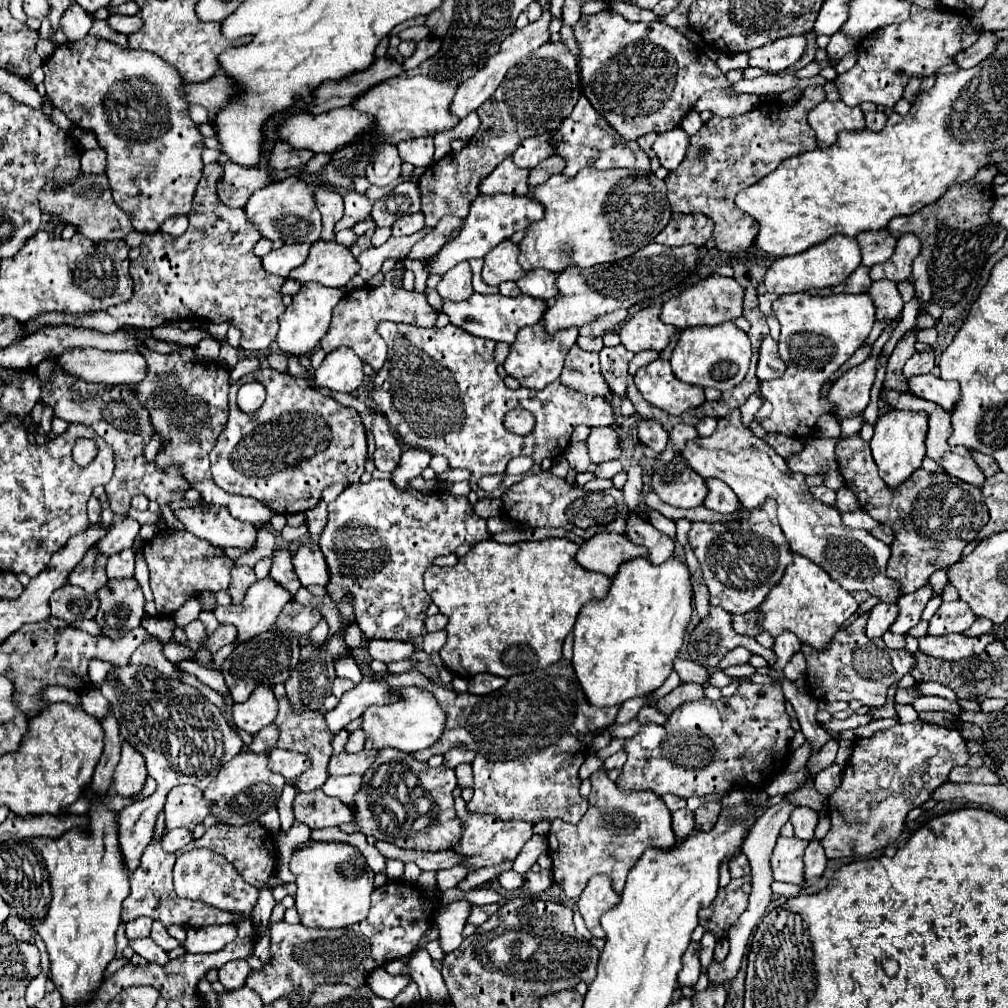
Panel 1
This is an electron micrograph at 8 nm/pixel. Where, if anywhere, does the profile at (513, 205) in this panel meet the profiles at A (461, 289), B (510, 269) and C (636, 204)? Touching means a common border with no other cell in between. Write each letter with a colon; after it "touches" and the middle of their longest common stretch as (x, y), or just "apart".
A: touches (454, 266)
B: touches (496, 246)
C: touches (540, 205)

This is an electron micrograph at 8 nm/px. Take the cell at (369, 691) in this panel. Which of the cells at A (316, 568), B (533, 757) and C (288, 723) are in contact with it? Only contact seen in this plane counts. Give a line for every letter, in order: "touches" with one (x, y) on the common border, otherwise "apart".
A: apart
B: touches (383, 681)
C: touches (325, 724)

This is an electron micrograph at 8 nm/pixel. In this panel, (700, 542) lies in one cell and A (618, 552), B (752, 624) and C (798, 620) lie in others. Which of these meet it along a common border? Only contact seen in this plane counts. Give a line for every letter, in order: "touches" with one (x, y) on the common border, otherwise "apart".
A: apart
B: touches (745, 612)
C: touches (779, 581)

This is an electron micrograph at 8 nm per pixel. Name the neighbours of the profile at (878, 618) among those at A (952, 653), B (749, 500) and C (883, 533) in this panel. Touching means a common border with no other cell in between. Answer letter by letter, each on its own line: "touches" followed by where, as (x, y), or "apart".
A: apart
B: touches (888, 602)
C: apart

